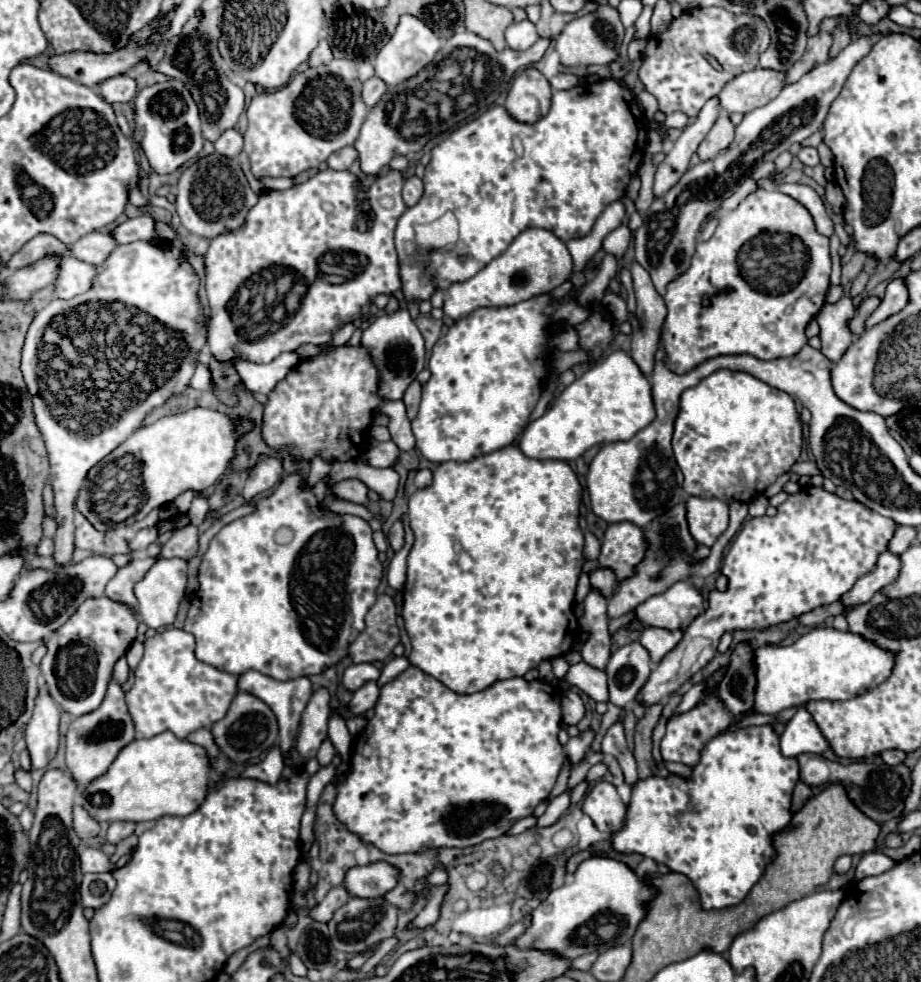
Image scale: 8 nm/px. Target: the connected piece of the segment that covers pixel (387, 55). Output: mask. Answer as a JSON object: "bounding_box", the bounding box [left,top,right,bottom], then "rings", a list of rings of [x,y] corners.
{"bounding_box":[375,15,441,85],"rings":[[[401,15],[395,33],[391,35],[389,43],[381,47],[375,59],[375,75],[381,77],[387,85],[399,85],[409,77],[417,75],[425,65],[429,65],[435,53],[441,49],[441,41],[431,27],[427,27],[421,19],[413,15]]]}

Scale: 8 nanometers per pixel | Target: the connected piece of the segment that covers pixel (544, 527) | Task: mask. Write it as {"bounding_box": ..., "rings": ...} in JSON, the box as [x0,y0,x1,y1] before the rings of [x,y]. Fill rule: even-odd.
{"bounding_box":[401,445,583,693],"rings":[[[509,445],[495,453],[481,455],[471,463],[441,463],[433,471],[433,483],[425,489],[417,489],[409,495],[409,525],[415,535],[415,543],[407,557],[407,581],[403,589],[403,611],[401,617],[405,621],[405,629],[411,639],[411,655],[409,661],[419,667],[421,671],[439,679],[445,687],[455,693],[477,693],[495,683],[497,679],[511,679],[523,677],[529,669],[535,669],[543,659],[555,659],[561,653],[567,655],[575,641],[579,639],[581,631],[577,625],[575,633],[575,613],[573,613],[573,597],[579,573],[583,569],[583,531],[579,527],[579,503],[581,503],[581,485],[573,469],[565,461],[547,459],[537,461],[529,459],[521,453],[519,447]],[[453,541],[459,541],[463,551],[459,559],[455,559]]]}

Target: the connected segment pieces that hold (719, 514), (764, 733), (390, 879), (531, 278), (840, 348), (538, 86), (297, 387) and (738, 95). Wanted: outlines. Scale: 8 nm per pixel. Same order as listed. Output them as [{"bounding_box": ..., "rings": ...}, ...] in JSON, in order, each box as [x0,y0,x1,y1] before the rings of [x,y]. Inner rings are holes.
[{"bounding_box":[687,499,729,547],"rings":[[[687,499],[687,521],[689,531],[697,543],[711,547],[717,537],[727,529],[729,509],[721,499]]]},{"bounding_box":[611,725,797,909],"rings":[[[769,725],[721,733],[705,745],[701,761],[693,767],[691,781],[677,775],[637,781],[625,815],[625,827],[611,835],[611,847],[617,853],[639,853],[667,865],[671,871],[687,875],[699,891],[703,909],[725,909],[737,905],[761,879],[767,863],[775,857],[771,835],[785,829],[791,821],[789,807],[797,781],[797,759],[781,755],[779,737]]]},{"bounding_box":[345,863,399,897],"rings":[[[371,863],[367,867],[351,867],[345,873],[345,889],[351,897],[383,897],[397,885],[399,871],[389,863]]]},{"bounding_box":[443,229,573,319],"rings":[[[525,229],[521,235],[517,235],[517,239],[509,245],[509,249],[503,255],[495,257],[475,277],[463,283],[451,283],[445,289],[443,313],[451,319],[459,319],[479,307],[515,305],[533,295],[553,291],[555,287],[569,279],[571,269],[573,269],[571,255],[559,237],[555,237],[547,229]]]},{"bounding_box":[815,295,855,363],"rings":[[[843,295],[835,305],[825,303],[821,307],[821,311],[817,313],[815,321],[821,327],[821,353],[837,363],[837,359],[841,359],[841,355],[847,351],[847,347],[853,341],[853,335],[849,331],[849,321],[855,315],[855,307],[851,303],[851,297]]]},{"bounding_box":[505,67,551,123],"rings":[[[527,67],[521,71],[507,93],[505,109],[521,123],[535,123],[549,111],[551,105],[551,85],[541,71],[535,67]]]},{"bounding_box":[261,345,383,463],"rings":[[[321,345],[321,351],[315,357],[301,361],[289,375],[277,383],[277,387],[267,395],[263,409],[261,435],[263,441],[275,451],[287,451],[293,457],[293,463],[313,461],[317,455],[325,461],[353,461],[359,459],[369,447],[369,429],[373,417],[379,415],[383,399],[373,395],[377,391],[377,367],[369,363],[369,351],[361,345]]]},{"bounding_box":[719,67,785,113],"rings":[[[761,67],[745,71],[723,87],[719,93],[721,107],[727,113],[749,113],[775,99],[785,85],[785,71],[765,71]]]}]

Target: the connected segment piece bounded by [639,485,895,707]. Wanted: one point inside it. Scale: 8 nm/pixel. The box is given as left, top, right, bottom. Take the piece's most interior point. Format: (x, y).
(816, 547)

